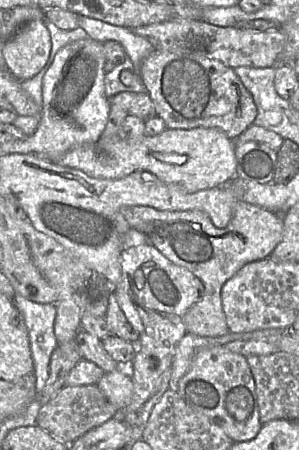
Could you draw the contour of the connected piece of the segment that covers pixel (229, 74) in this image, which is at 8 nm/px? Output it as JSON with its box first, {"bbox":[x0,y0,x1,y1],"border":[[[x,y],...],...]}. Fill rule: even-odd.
{"bbox":[138,49,257,139],"border":[[[154,49],[142,61],[138,75],[154,102],[157,116],[163,119],[167,128],[185,130],[197,127],[218,128],[229,138],[235,139],[256,119],[257,106],[252,94],[243,85],[234,69],[219,60],[199,54]]]}

